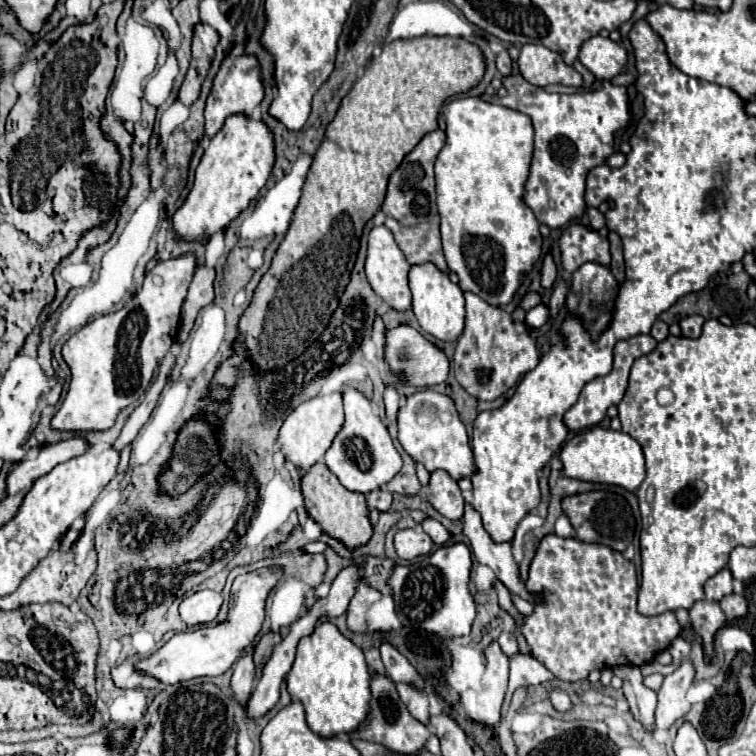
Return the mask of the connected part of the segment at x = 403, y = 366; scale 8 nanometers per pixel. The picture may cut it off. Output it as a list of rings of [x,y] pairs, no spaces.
[[[397,326],[387,332],[385,358],[389,368],[401,374],[407,380],[407,384],[413,384],[413,386],[435,386],[445,382],[449,374],[449,360],[445,358],[445,354],[409,326]]]

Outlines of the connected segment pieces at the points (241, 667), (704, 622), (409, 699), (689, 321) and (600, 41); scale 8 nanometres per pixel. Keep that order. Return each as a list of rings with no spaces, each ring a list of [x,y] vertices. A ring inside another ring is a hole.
[[[243,654],[237,664],[235,672],[231,678],[231,688],[233,694],[239,702],[247,702],[253,690],[253,680],[255,680],[255,664],[253,664],[253,654]]]
[[[701,600],[689,612],[693,630],[703,638],[703,648],[709,658],[713,658],[713,636],[725,624],[725,614],[717,602]]]
[[[397,684],[395,686],[399,692],[399,698],[403,700],[403,704],[407,704],[407,710],[411,712],[411,716],[415,720],[419,720],[421,724],[429,724],[429,698],[427,692],[421,688],[413,688],[409,684]]]
[[[687,316],[685,320],[681,320],[681,330],[687,338],[699,338],[703,322],[705,320],[701,316]]]
[[[593,36],[587,42],[583,42],[579,60],[599,80],[611,80],[623,72],[627,64],[627,50],[609,38]]]

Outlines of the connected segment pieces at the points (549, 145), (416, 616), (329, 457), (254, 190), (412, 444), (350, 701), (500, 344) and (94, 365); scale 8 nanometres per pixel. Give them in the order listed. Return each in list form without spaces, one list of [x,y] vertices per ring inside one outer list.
[[[509,76],[503,78],[503,86],[507,88],[507,96],[499,97],[496,95],[482,94],[482,99],[519,110],[527,114],[533,122],[535,128],[535,150],[533,150],[533,160],[531,160],[531,170],[529,178],[525,184],[525,194],[523,202],[535,212],[537,220],[541,224],[547,224],[551,230],[563,228],[569,220],[581,218],[585,214],[585,180],[591,168],[605,164],[605,160],[613,154],[613,134],[627,126],[629,122],[629,96],[625,86],[615,86],[611,82],[603,82],[599,90],[593,92],[575,92],[575,94],[549,94],[541,90],[535,84],[529,84],[523,76]]]
[[[465,544],[441,546],[433,554],[421,556],[419,560],[415,558],[407,566],[395,566],[387,584],[391,588],[395,610],[403,626],[421,628],[431,634],[439,634],[445,640],[469,634],[475,620],[475,602],[469,590],[469,574],[471,552]]]
[[[357,390],[343,392],[343,406],[345,406],[345,426],[337,434],[333,446],[325,454],[327,468],[339,478],[339,482],[351,492],[373,492],[393,480],[403,466],[399,452],[395,450],[387,428],[383,426],[381,418],[373,412],[369,400]]]
[[[245,114],[229,116],[223,128],[209,140],[209,146],[205,148],[205,154],[195,172],[195,184],[183,206],[173,216],[173,226],[177,236],[181,240],[201,240],[201,238],[211,238],[217,230],[227,228],[229,222],[235,220],[265,186],[273,170],[273,164],[275,164],[275,134],[271,132],[271,128],[261,118],[251,118]]]
[[[423,390],[409,396],[399,408],[397,422],[399,422],[399,442],[403,450],[415,462],[421,462],[429,472],[445,470],[453,480],[471,478],[473,472],[477,472],[465,424],[461,422],[453,400],[447,398],[445,394]]]
[[[331,622],[319,624],[309,638],[301,638],[297,658],[287,674],[287,690],[305,706],[309,728],[321,738],[351,734],[371,712],[371,672],[363,650],[347,640]]]
[[[467,292],[465,302],[465,330],[457,340],[453,354],[455,378],[477,400],[495,400],[511,390],[521,380],[521,376],[525,376],[539,364],[535,338],[529,336],[523,322],[515,322],[511,314],[501,308],[489,306],[479,296]]]
[[[193,252],[159,262],[145,274],[143,288],[117,312],[99,316],[73,334],[63,346],[63,358],[71,368],[71,386],[59,412],[51,420],[57,430],[91,432],[115,424],[119,410],[141,398],[155,368],[169,352],[177,328],[181,304],[187,296],[197,260]]]

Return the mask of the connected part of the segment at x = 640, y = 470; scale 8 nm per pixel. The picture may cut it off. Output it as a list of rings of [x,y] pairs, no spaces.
[[[593,426],[589,430],[583,430],[581,434],[575,434],[563,446],[561,462],[563,462],[563,474],[569,478],[599,482],[599,484],[613,484],[629,492],[635,492],[639,484],[645,480],[645,458],[643,458],[641,446],[629,434],[615,432],[611,428],[605,430],[601,426]]]

